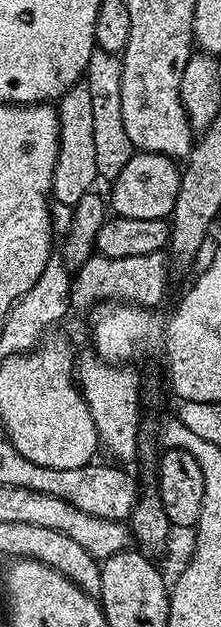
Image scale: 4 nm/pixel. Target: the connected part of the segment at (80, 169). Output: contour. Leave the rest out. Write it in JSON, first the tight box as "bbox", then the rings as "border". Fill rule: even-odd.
{"bbox":[52,82,98,207],"border":[[[84,82],[76,84],[63,93],[57,106],[59,118],[59,150],[55,160],[52,179],[53,201],[57,204],[74,207],[78,200],[91,191],[98,180],[96,168],[96,147],[93,131],[93,107],[90,92]]]}

